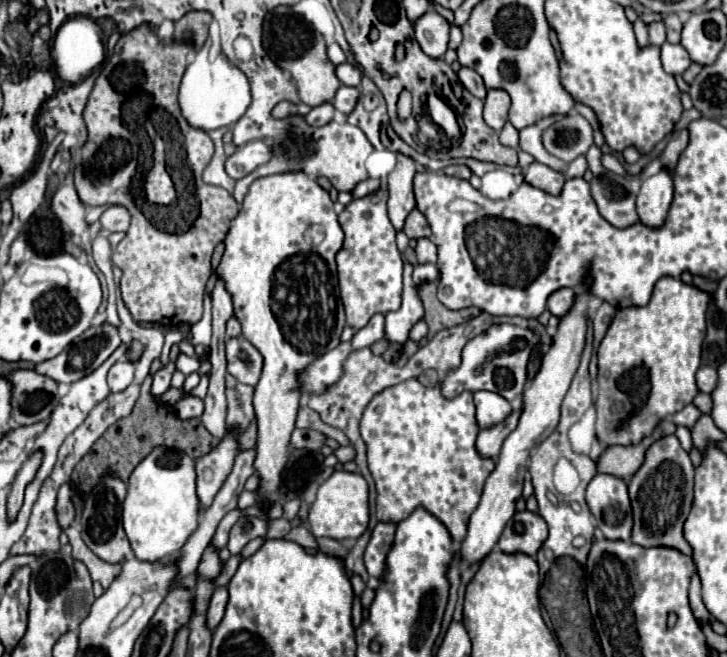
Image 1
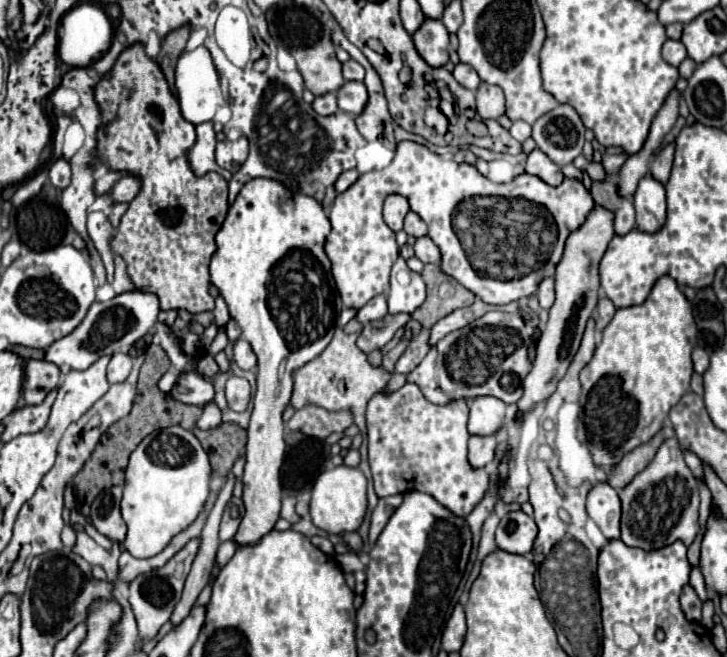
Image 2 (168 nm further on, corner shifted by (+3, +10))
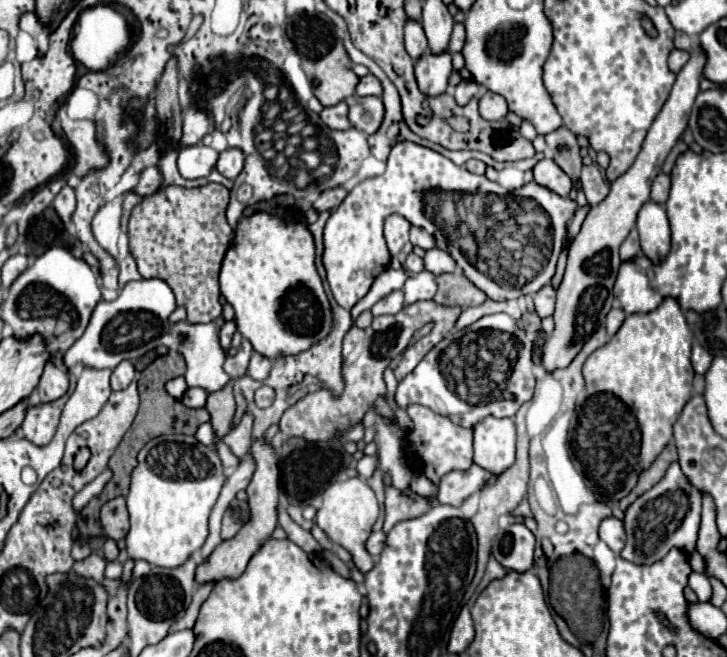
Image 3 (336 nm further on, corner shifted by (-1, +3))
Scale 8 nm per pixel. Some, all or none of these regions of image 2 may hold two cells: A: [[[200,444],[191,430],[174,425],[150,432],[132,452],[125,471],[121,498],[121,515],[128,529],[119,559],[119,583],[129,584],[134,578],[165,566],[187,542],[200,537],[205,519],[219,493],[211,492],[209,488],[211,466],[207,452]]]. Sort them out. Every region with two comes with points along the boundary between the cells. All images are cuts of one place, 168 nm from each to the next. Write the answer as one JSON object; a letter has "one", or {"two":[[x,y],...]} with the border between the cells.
{"A":{"two":[[211,492],[195,519],[154,555],[142,558],[135,557],[123,549]]}}

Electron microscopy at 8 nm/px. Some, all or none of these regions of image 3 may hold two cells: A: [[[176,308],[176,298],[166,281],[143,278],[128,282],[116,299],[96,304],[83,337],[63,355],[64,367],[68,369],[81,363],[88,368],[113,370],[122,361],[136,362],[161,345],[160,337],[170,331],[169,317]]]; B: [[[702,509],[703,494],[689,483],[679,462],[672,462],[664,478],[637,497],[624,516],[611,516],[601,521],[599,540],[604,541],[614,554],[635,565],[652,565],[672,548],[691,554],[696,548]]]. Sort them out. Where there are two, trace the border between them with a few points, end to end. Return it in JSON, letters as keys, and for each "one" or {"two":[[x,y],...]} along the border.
{"A":"one","B":{"two":[[621,518],[626,537],[619,555]]}}

